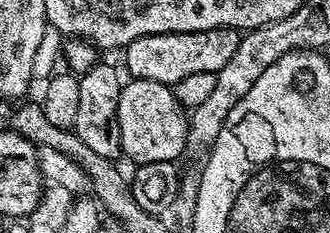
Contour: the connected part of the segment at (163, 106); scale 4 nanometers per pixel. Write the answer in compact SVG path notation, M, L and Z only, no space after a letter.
M128 78L124 82L117 101L117 121L121 129L123 155L132 159L132 164L175 163L179 154L187 151L188 112L177 101L174 90L161 81Z

